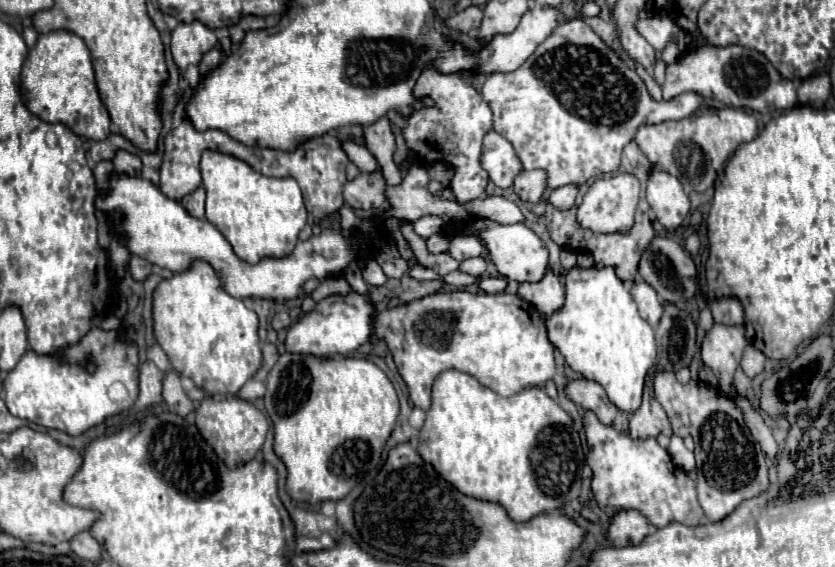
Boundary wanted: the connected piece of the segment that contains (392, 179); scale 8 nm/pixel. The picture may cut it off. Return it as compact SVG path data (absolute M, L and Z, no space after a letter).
M386 116L378 118L374 124L366 126L364 128L364 140L366 140L368 150L376 156L376 160L382 168L382 174L386 178L386 184L390 184L390 186L400 184L402 174L400 174L398 166L392 160L394 150L396 150L396 142L394 142L394 134L390 130L388 118Z

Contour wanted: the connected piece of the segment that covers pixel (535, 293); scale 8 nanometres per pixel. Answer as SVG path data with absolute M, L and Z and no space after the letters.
M552 268L546 270L540 282L522 282L518 286L518 294L530 304L534 304L536 310L542 312L542 316L546 318L564 304L564 288L554 276Z

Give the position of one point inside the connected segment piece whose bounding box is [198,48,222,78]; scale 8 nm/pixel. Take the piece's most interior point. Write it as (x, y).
(210, 62)

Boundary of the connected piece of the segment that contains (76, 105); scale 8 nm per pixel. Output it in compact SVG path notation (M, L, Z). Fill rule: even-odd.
M72 32L40 34L22 68L22 96L28 110L44 122L64 124L86 140L104 140L110 134L110 116L96 90L90 50Z

